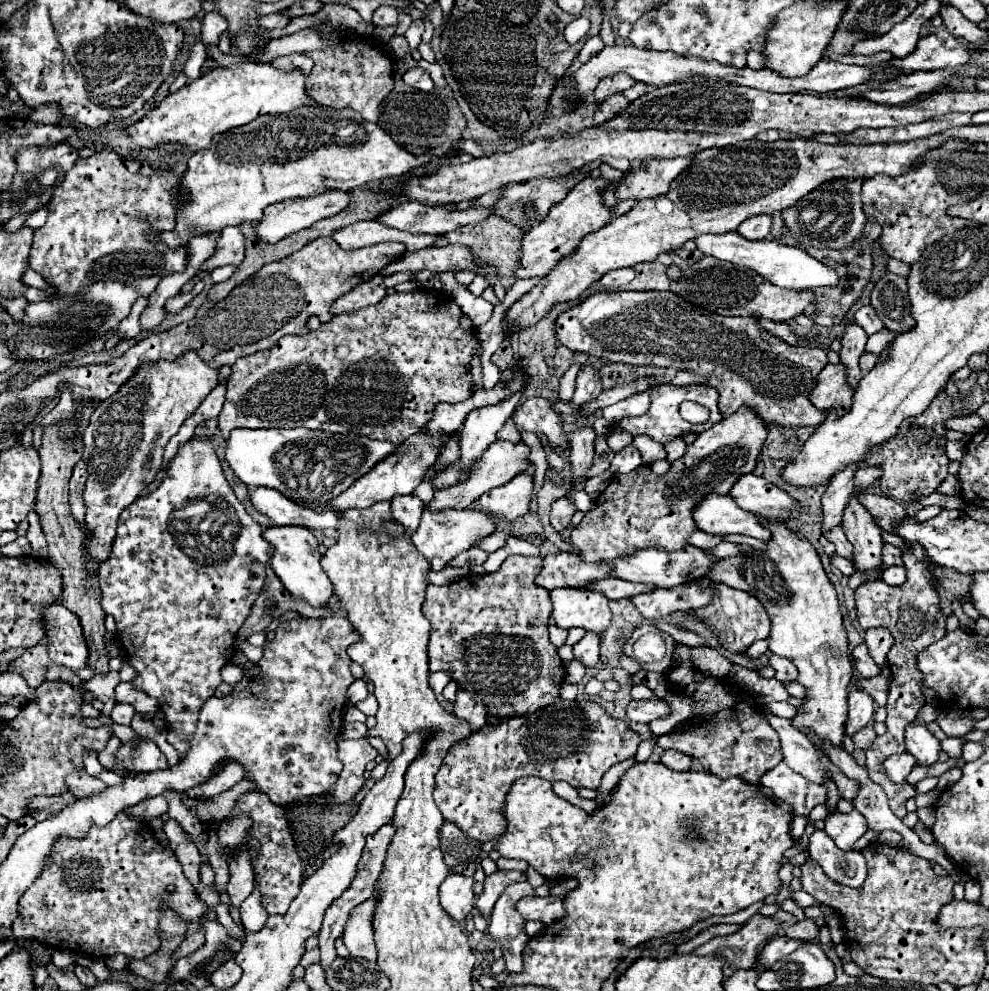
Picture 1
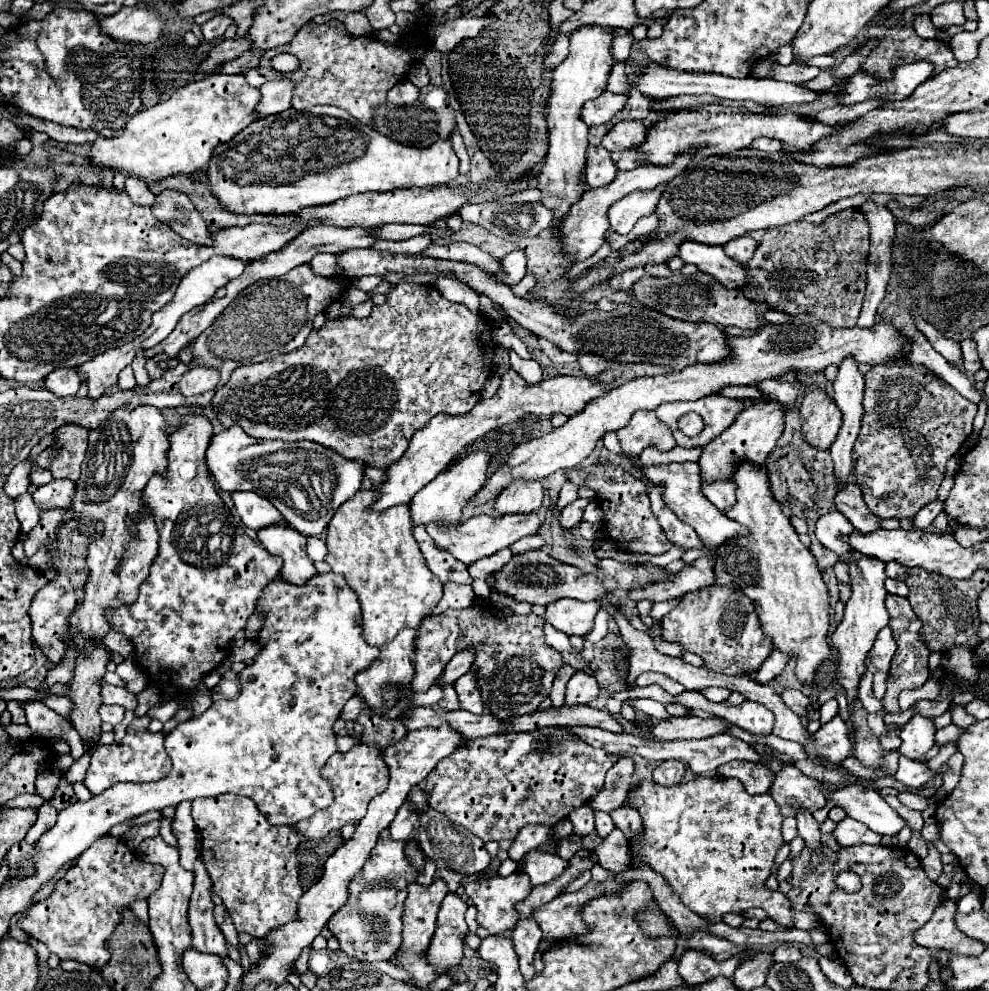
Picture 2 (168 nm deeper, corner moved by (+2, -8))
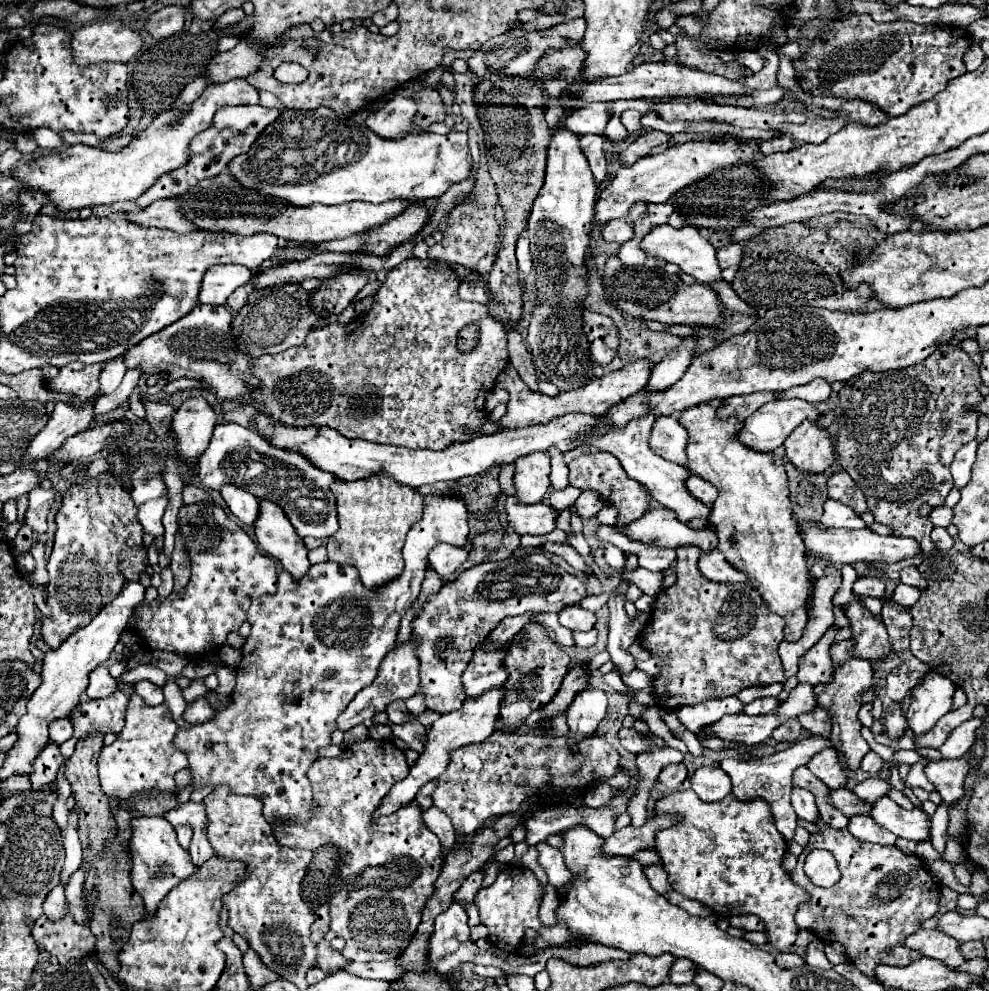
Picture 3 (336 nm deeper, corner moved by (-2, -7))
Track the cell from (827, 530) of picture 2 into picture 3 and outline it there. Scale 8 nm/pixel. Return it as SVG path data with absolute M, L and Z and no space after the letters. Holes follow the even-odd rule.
M828 499L824 503L824 515L822 515L822 523L826 527L844 527L844 529L860 529L866 527L866 523L852 511L852 507Z

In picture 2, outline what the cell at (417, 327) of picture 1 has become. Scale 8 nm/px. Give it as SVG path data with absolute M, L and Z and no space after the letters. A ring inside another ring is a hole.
M400 282L394 286L394 290L388 294L388 302L382 306L374 306L372 314L368 318L342 318L342 320L328 320L320 330L312 330L306 344L290 354L280 354L272 360L266 362L258 362L258 364L246 364L240 366L232 372L232 378L228 384L224 384L222 388L216 390L214 398L212 398L212 408L218 416L218 420L222 422L224 428L232 428L232 426L240 426L248 436L254 438L262 438L262 440L312 440L318 444L324 444L336 452L340 452L346 458L354 458L354 460L362 460L374 468L388 468L390 464L394 464L396 460L400 460L400 456L406 452L412 434L422 428L432 416L436 416L438 412L448 412L448 414L466 414L472 410L472 406L480 400L480 392L484 388L486 376L490 376L492 372L492 358L494 358L494 342L492 342L492 324L480 316L470 312L466 306L462 304L454 304L450 300L446 300L440 292L436 292L434 286L422 286L422 284L408 284L408 282Z

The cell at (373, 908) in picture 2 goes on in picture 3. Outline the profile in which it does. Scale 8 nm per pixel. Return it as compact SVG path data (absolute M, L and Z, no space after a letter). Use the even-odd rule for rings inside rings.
M366 739L354 743L338 757L316 759L308 769L308 779L312 783L314 815L304 823L272 823L274 837L280 845L292 849L316 851L326 843L334 843L340 849L344 865L340 867L334 887L330 891L330 929L346 941L342 955L350 961L388 961L404 953L410 939L420 923L422 909L428 897L434 893L434 881L442 867L442 845L440 839L422 821L422 811L416 801L400 807L392 815L382 815L374 819L374 811L380 807L382 797L390 791L396 781L408 775L410 767L406 755L390 739Z

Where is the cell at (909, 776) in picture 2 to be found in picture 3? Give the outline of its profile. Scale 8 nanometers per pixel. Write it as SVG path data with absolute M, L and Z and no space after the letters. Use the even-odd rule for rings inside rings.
M966 757L960 759L942 759L930 761L924 769L926 777L934 783L936 791L942 795L944 803L954 803L964 795L964 779L970 771L970 761Z

